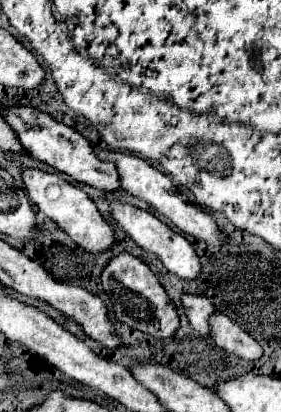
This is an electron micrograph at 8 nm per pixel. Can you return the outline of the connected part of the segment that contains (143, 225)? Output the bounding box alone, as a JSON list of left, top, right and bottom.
[110,202,200,280]

